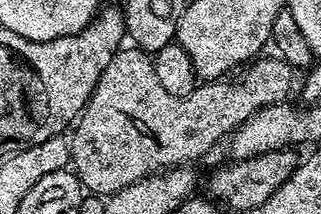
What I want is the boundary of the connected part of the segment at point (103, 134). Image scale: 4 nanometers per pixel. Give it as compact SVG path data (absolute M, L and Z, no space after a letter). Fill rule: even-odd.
M138 48L127 49L120 49L119 53L113 56L109 68L103 70L97 88L91 93L91 99L87 101L87 107L83 109L74 127L75 138L70 139L73 169L90 193L92 190L95 194L110 196L121 188L147 177L148 174L190 163L190 158L199 158L202 154L209 153L222 138L224 141L231 131L249 120L249 116L253 116L261 108L272 106L274 102L284 101L290 95L287 93L291 90L293 67L278 56L256 57L242 71L244 74L236 82L207 80L196 85L186 98L178 98L165 92L157 80L150 53Z

